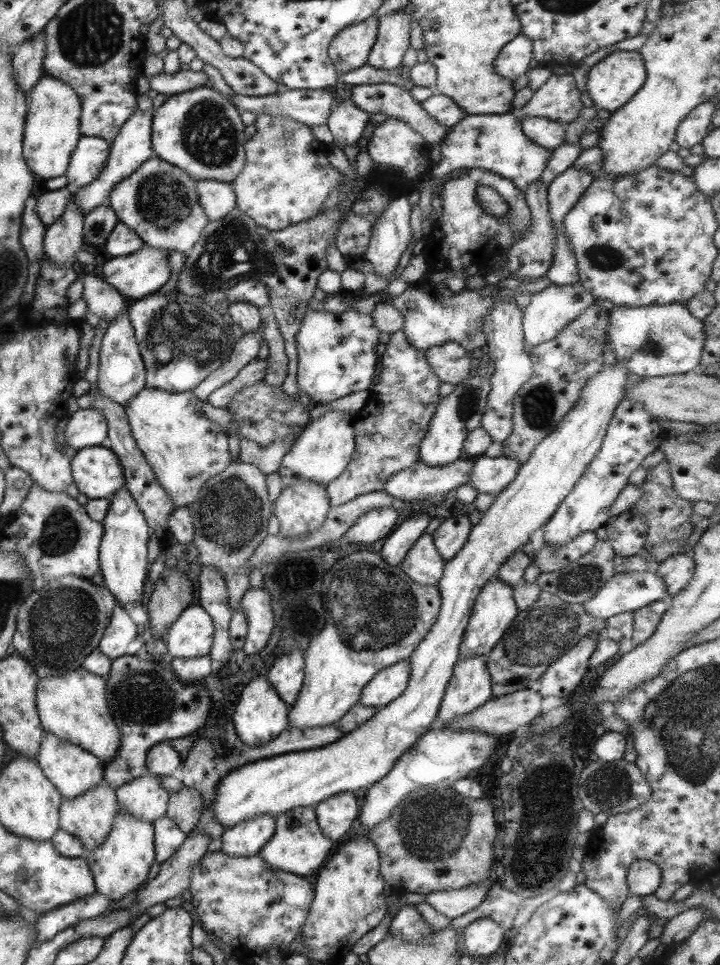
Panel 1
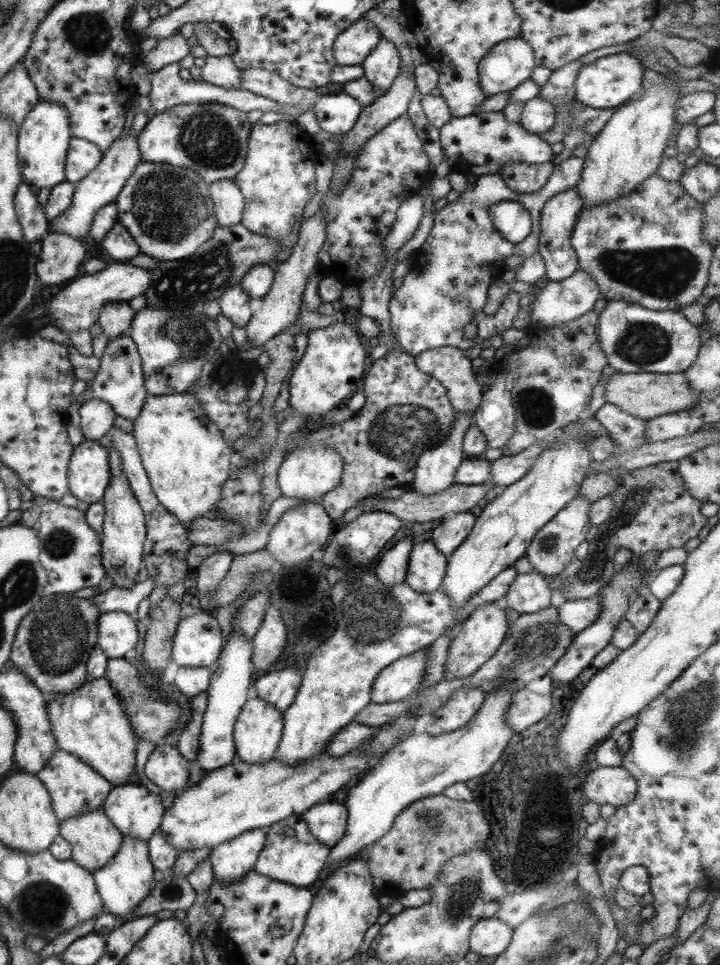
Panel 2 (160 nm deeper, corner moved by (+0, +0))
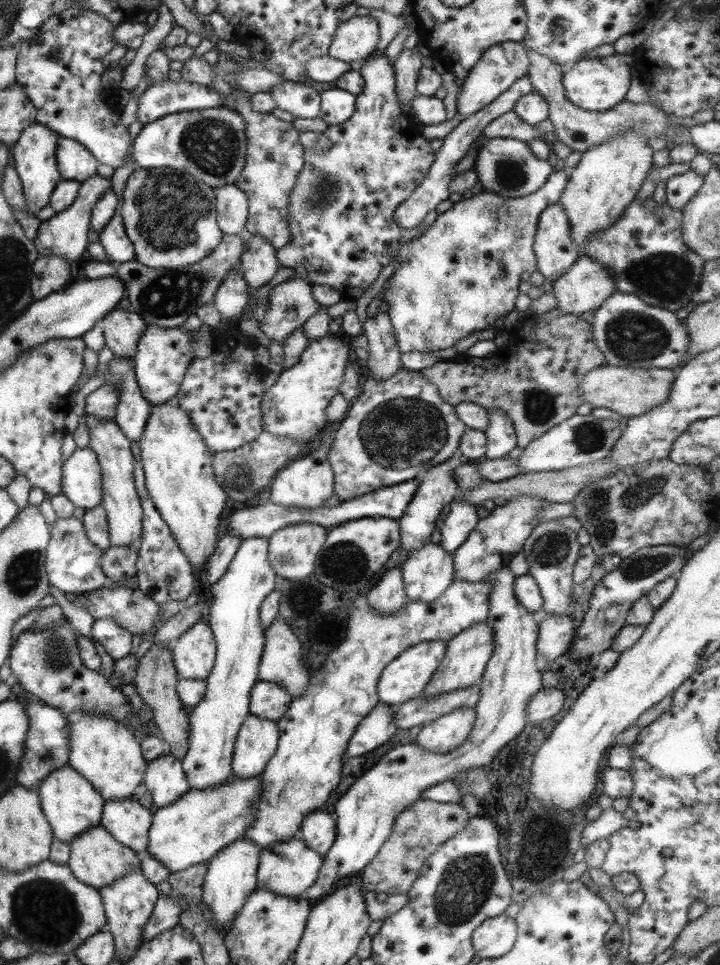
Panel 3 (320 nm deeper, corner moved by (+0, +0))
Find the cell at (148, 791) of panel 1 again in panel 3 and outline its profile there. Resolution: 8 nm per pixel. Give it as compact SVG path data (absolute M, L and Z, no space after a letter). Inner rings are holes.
M133 799L105 801L100 826L112 835L113 840L136 854L147 850L148 830L153 809L145 809Z

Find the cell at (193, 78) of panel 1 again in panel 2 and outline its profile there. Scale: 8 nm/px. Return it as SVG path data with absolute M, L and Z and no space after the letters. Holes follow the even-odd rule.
M206 55L204 64L200 68L201 81L220 86L222 88L240 87L240 70L231 62L227 55L214 57Z

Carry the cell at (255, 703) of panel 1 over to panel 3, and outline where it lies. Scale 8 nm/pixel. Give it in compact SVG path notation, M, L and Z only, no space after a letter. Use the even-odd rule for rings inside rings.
M249 714L242 722L234 742L231 777L249 779L260 776L265 763L276 751L277 741L275 722Z

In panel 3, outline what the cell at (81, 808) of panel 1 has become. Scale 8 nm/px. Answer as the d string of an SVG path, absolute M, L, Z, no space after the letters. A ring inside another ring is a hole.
M101 826L83 830L69 843L69 850L70 856L66 865L69 867L71 874L79 882L96 889L109 886L110 882L121 878L130 870L140 867L136 853L113 840L112 835Z

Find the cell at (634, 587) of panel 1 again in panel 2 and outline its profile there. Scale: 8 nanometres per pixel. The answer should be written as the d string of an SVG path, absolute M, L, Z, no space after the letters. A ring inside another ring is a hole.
M593 595L587 599L564 600L556 607L556 613L560 624L574 636L595 622L599 609L598 595Z

